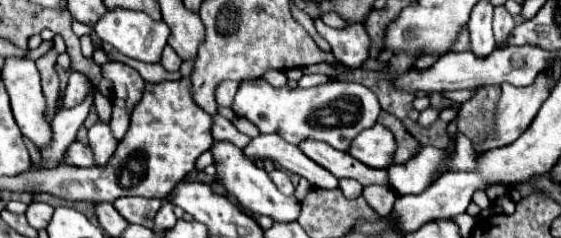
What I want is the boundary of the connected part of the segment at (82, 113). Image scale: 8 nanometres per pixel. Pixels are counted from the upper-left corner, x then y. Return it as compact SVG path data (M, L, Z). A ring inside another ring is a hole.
M90 92L90 96L80 106L56 112L56 116L54 116L54 148L50 148L50 156L54 156L54 160L62 160L66 154L66 148L76 140L76 132L88 116L92 96L94 96L94 92Z

